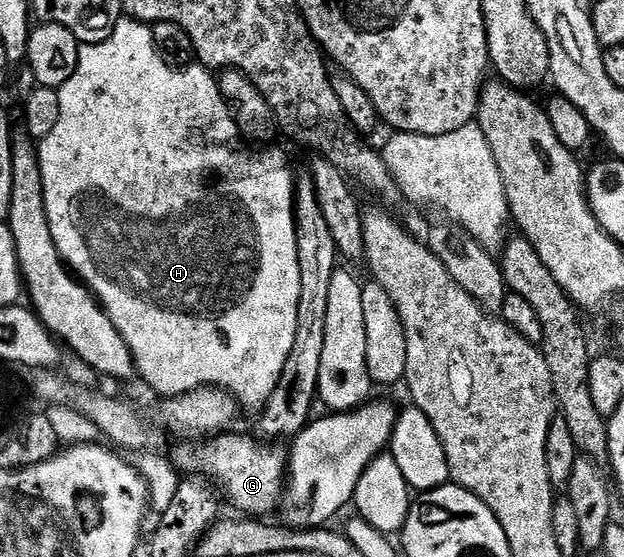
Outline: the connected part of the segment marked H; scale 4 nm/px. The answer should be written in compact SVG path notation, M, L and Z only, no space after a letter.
M122 19L113 28L113 34L103 43L81 46L79 67L75 67L75 75L71 75L71 79L67 79L67 83L63 83L63 87L57 90L59 95L59 123L55 123L55 128L52 129L51 135L47 135L39 143L37 158L41 164L41 174L43 175L43 195L45 196L45 206L47 207L47 223L51 225L51 235L55 239L55 247L61 252L62 261L88 286L93 296L97 298L101 308L104 309L105 314L111 319L113 326L119 331L119 335L123 335L123 339L133 356L133 367L136 376L138 378L141 376L158 393L158 398L168 399L170 397L178 397L184 393L190 393L196 389L216 387L226 389L228 393L233 394L237 398L238 406L245 408L246 405L249 409L260 411L265 408L266 403L271 399L271 395L279 383L279 375L283 371L283 363L287 363L287 355L293 346L292 337L297 330L299 255L297 254L295 223L293 222L293 182L295 173L289 170L288 159L279 150L273 149L277 147L265 147L257 151L261 153L248 153L247 150L240 149L237 145L229 145L233 140L238 140L239 134L237 132L237 124L233 122L233 113L229 110L229 105L221 94L218 78L210 70L197 63L192 63L193 65L187 66L186 69L172 69L161 58L161 53L157 50L156 43L153 42L153 33L154 30L142 22Z

